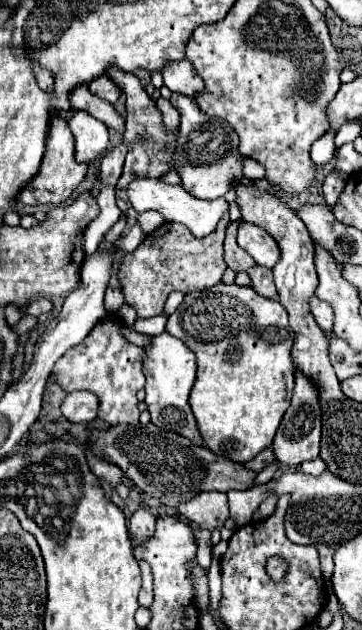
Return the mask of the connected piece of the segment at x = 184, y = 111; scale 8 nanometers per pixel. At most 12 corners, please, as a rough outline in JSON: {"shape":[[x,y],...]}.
{"shape":[[174,93],[174,171],[200,199],[244,177],[238,135]]}

